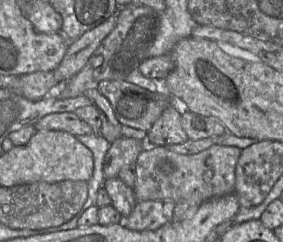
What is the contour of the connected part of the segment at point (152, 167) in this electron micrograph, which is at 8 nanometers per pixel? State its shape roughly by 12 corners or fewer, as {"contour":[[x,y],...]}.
{"contour":[[241,149],[144,150],[138,202],[204,202],[235,192]]}

